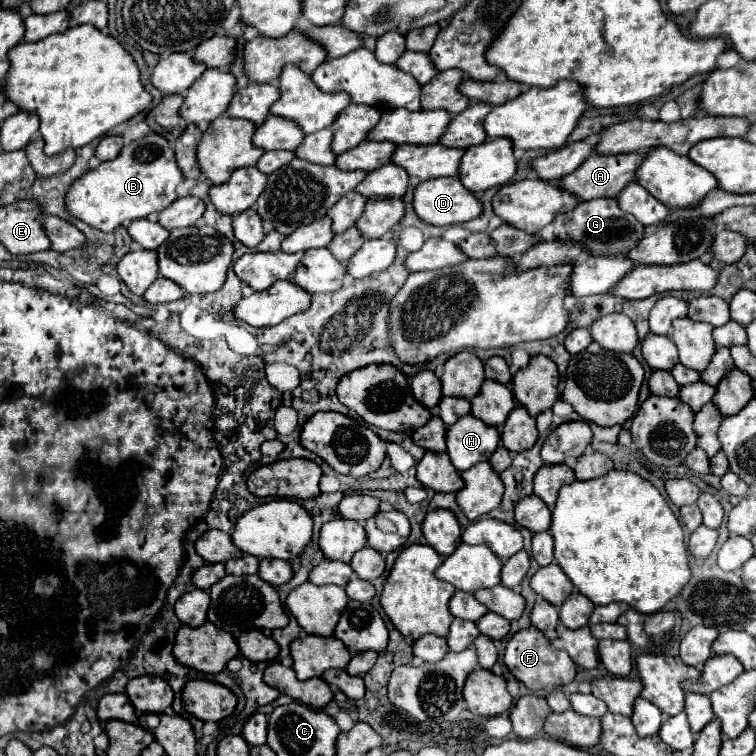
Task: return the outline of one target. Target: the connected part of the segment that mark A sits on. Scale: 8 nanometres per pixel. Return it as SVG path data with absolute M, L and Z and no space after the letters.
M592 152L580 164L580 168L576 168L576 172L562 176L562 180L558 180L558 186L562 190L574 194L580 202L586 202L586 200L592 200L592 198L616 198L626 184L634 182L634 170L640 166L640 162L642 162L642 154L638 154L638 152L616 154L616 156L604 156L604 154Z

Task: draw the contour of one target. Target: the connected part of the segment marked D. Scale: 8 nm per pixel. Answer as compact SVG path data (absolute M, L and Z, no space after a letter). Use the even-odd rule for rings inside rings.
M458 178L424 180L414 188L412 208L416 216L432 226L464 224L482 212L480 200L468 192Z

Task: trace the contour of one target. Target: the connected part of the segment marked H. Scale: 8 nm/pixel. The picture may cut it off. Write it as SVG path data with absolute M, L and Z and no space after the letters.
M462 416L446 432L448 456L458 472L468 470L470 466L490 460L500 442L500 430L488 426L476 416Z

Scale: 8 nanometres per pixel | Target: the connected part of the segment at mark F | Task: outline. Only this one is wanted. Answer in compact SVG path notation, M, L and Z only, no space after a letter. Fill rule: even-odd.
M530 626L526 630L516 632L508 644L506 644L506 652L504 652L504 662L508 666L508 670L532 692L540 690L540 688L548 688L548 686L566 686L574 680L578 666L572 662L572 658L562 652L556 650L542 632L538 632L538 628Z

